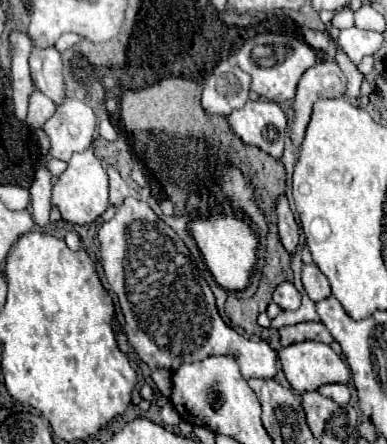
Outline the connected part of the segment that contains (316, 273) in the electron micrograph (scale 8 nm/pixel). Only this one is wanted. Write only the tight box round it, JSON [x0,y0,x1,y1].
[302,264,330,302]

